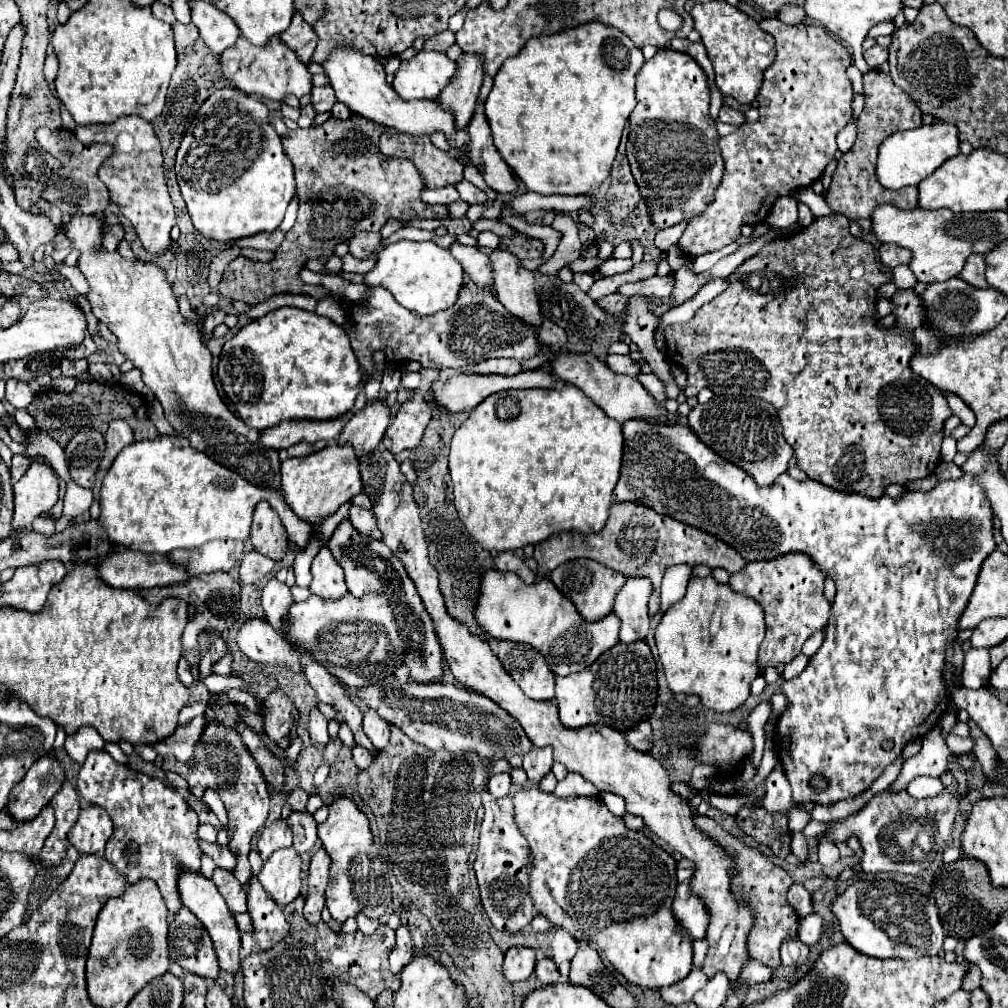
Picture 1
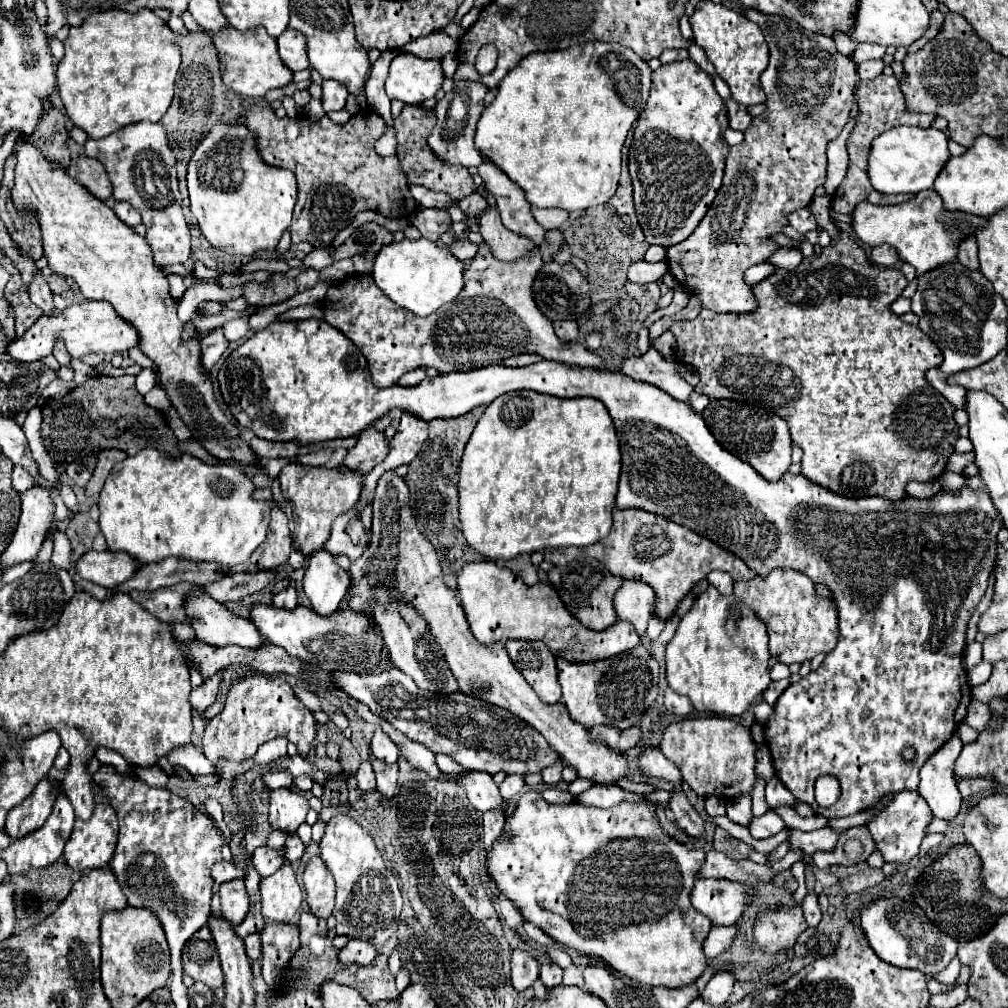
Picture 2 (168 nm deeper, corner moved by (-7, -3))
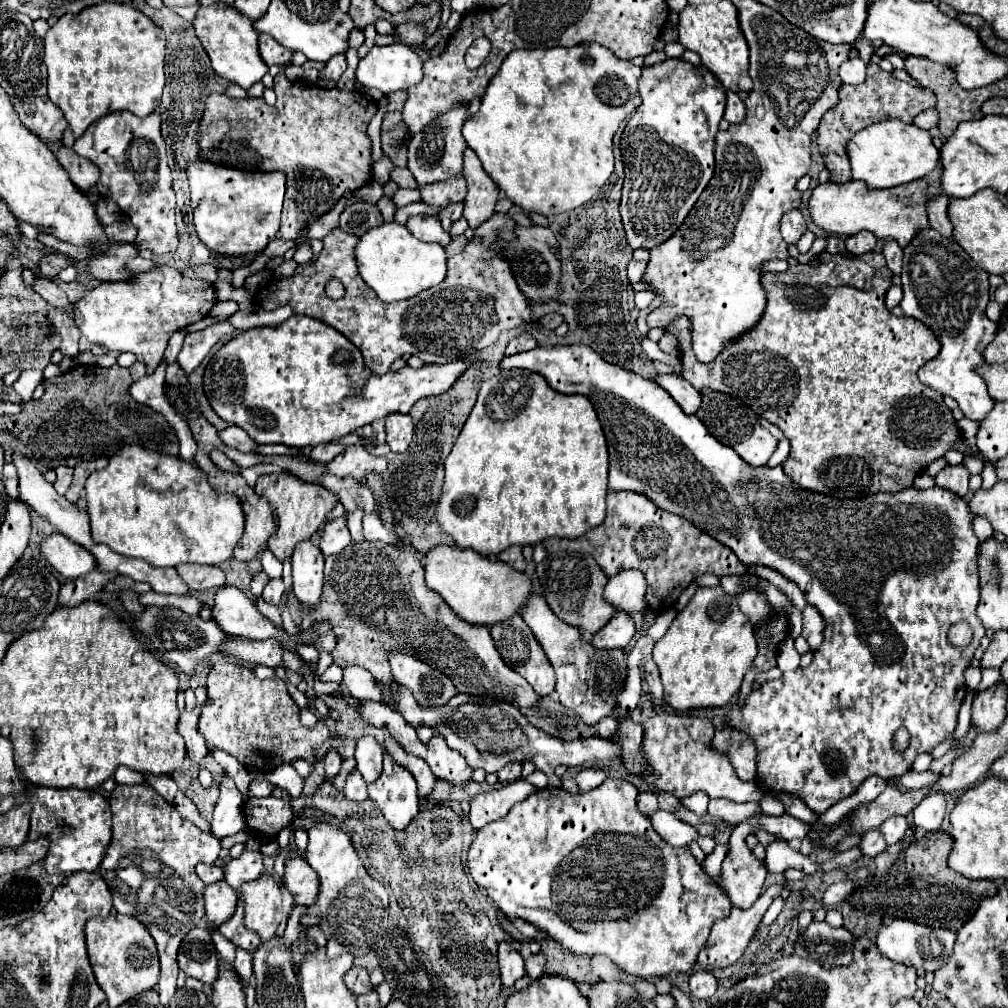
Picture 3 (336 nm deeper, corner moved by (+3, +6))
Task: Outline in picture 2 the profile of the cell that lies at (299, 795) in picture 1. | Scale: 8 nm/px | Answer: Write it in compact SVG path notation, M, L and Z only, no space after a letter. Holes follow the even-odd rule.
M274 789L270 795L268 823L276 831L296 833L296 829L306 821L310 805L308 799L292 789Z

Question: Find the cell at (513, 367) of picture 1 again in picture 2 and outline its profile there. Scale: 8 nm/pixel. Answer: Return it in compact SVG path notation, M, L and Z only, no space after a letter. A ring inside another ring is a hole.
M522 353L522 355L516 355L516 357L504 359L504 365L508 365L508 367L524 367L524 365L530 365L530 363L536 363L536 361L540 361L540 357L536 353Z

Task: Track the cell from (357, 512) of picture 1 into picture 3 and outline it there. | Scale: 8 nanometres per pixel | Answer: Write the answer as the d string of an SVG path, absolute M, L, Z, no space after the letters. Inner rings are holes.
M342 516L324 526L318 546L320 546L322 554L338 554L348 544L350 544L350 534L348 534L348 526L346 526L346 518Z

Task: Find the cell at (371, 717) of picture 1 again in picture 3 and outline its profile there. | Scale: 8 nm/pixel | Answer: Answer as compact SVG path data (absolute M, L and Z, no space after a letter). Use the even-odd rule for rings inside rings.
M362 736L356 742L356 768L368 784L374 782L382 772L382 754L384 748L374 736Z

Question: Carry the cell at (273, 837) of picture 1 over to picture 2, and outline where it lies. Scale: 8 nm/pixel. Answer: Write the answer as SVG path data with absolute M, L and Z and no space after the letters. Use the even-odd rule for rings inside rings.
M258 847L252 855L252 863L260 877L270 877L284 865L284 849Z

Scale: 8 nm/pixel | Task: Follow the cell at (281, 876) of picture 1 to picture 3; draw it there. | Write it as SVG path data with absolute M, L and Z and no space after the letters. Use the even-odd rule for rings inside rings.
M262 874L240 888L246 902L246 926L260 934L262 942L270 940L282 922L282 890L272 874Z

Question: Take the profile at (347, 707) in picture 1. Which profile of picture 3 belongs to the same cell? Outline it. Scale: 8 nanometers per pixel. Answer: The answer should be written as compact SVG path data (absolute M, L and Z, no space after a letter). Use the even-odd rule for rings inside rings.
M384 754L384 770L380 778L368 784L368 796L396 830L404 830L410 824L420 804L414 776L406 768L400 768L388 754Z

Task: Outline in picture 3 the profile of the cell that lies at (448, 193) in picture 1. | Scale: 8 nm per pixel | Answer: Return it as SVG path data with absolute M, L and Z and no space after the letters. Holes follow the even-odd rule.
M394 168L390 172L390 178L400 186L400 188L418 188L412 172L408 168Z

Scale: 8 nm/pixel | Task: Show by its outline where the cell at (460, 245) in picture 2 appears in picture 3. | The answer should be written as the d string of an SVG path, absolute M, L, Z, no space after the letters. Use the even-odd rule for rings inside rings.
M412 216L406 226L422 242L438 242L444 248L452 242L451 234L444 232L438 216Z

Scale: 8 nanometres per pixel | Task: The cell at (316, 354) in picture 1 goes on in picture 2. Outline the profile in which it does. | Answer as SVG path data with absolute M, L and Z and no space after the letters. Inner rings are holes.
M306 319L306 321L274 321L270 323L266 329L256 331L246 343L242 343L238 349L234 349L228 359L224 361L222 369L218 371L218 383L220 383L220 393L224 403L228 405L228 409L232 411L234 419L246 427L252 429L256 433L256 437L266 439L266 441L298 441L300 445L308 445L308 443L320 443L320 441L330 441L330 439L344 439L344 437L352 437L362 433L364 429L368 429L376 419L384 417L386 413L390 413L392 409L400 409L406 411L410 415L416 415L424 421L432 421L436 417L460 417L462 413L468 413L470 409L478 407L478 405L488 405L492 403L496 397L500 397L502 393L508 391L518 391L518 389L532 389L538 393L546 393L546 395L554 395L560 399L574 399L574 397L596 397L600 399L618 433L618 441L620 441L620 451L622 451L622 473L620 473L620 485L618 485L618 495L616 495L616 507L618 509L644 509L656 515L662 515L678 525L684 525L692 531L696 531L702 537L708 537L710 541L714 541L716 545L724 547L726 551L738 555L752 571L756 571L758 575L768 575L772 569L794 569L798 573L806 573L814 583L822 583L832 591L832 599L836 601L838 607L838 625L839 625L839 638L838 645L834 647L834 651L830 651L824 659L824 663L812 671L808 677L800 679L798 683L792 683L774 703L774 711L772 715L766 719L764 723L764 739L770 747L772 759L774 759L774 771L776 777L786 785L786 789L800 801L812 805L814 809L814 783L820 775L834 775L840 781L840 799L832 805L832 807L818 807L816 813L832 819L832 817L846 817L846 815L854 815L860 813L864 809L868 809L872 803L876 803L882 795L886 793L898 793L904 789L918 789L920 777L918 771L920 767L928 761L930 755L934 755L942 745L946 745L950 741L950 737L954 735L954 731L958 729L958 725L964 721L966 713L968 713L968 705L972 699L972 689L968 685L968 673L964 667L964 649L966 649L966 629L968 629L968 619L972 615L972 611L976 609L976 605L980 603L980 599L984 597L984 591L988 587L988 575L992 571L994 565L994 557L996 557L996 533L1000 531L1000 519L996 513L988 513L988 497L986 491L972 491L970 487L962 487L956 491L940 491L938 495L934 495L932 499L912 499L912 497L904 497L902 501L886 501L882 497L862 497L862 499L848 499L836 493L830 493L828 489L822 489L820 485L814 485L812 481L808 481L804 475L792 475L786 473L784 477L780 477L778 481L762 481L762 477L758 477L758 473L754 473L754 469L750 469L750 465L746 465L742 459L734 457L732 453L726 453L726 449L722 449L718 445L718 441L714 439L714 435L710 433L710 429L706 427L704 419L700 413L692 411L692 407L684 401L678 401L674 397L670 397L666 391L636 381L628 375L624 375L622 371L614 371L614 369L590 369L590 367L574 367L574 365L566 365L566 363L558 363L558 361L538 361L534 365L526 365L526 367L506 367L506 365L488 365L482 369L474 369L474 371L466 371L466 373L446 373L446 375L436 375L434 379L426 377L422 383L412 385L412 387L402 387L402 385L392 385L388 389L378 389L374 387L370 373L368 373L368 363L366 357L360 353L360 349L356 349L356 345L344 337L342 331L334 329L330 323L322 321L322 319ZM904 747L914 747L916 749L916 759L914 761L904 761L902 759L902 749Z

